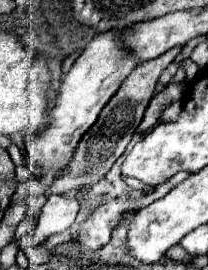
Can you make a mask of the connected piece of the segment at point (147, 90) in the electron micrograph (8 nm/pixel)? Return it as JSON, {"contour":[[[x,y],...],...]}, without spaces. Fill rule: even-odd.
{"contour":[[[172,48],[170,52],[164,52],[162,56],[158,56],[154,60],[142,62],[126,76],[126,80],[122,82],[118,92],[102,108],[96,124],[84,134],[84,140],[80,140],[80,144],[76,148],[76,156],[72,158],[72,164],[66,168],[66,172],[62,172],[60,176],[54,178],[46,196],[64,194],[72,188],[90,188],[92,184],[96,184],[98,180],[102,180],[108,174],[112,164],[124,154],[134,130],[138,128],[138,124],[142,120],[142,114],[144,114],[150,98],[154,96],[154,88],[156,88],[156,82],[158,82],[160,74],[166,70],[166,66],[170,62],[174,62],[174,58],[180,54],[180,50],[182,48]]]}

